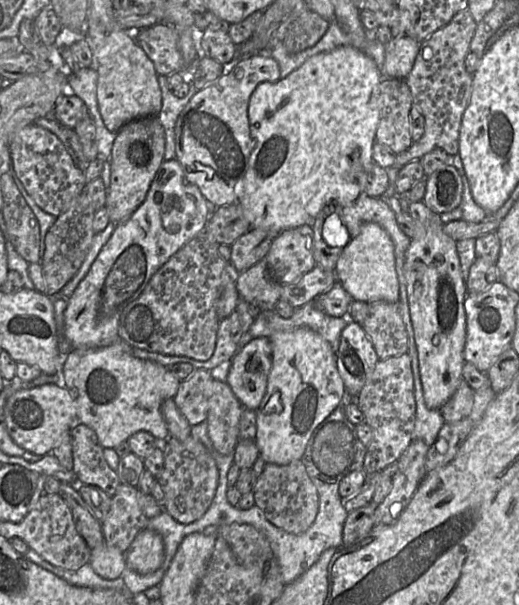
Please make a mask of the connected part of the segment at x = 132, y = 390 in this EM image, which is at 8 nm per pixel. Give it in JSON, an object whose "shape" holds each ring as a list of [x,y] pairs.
{"shape":[[[118,341],[103,348],[72,349],[64,356],[62,378],[64,386],[76,399],[76,422],[93,429],[104,449],[115,449],[139,431],[152,434],[159,442],[165,442],[170,436],[161,407],[164,401],[176,396],[181,381],[167,367],[155,361],[137,358],[129,349],[128,343]]]}

